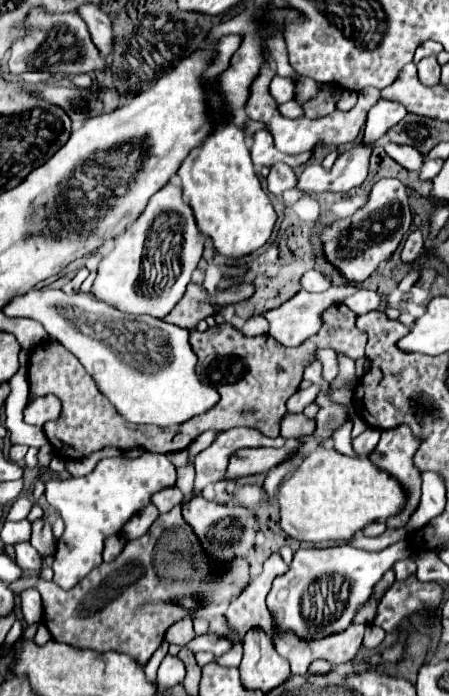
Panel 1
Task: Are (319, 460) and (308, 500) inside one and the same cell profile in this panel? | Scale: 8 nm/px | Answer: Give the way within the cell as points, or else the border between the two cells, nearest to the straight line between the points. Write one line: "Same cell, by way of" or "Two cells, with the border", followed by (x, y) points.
Same cell, by way of (309, 478)

